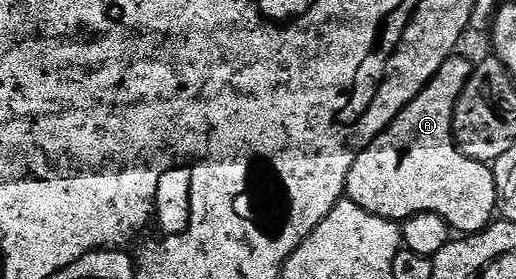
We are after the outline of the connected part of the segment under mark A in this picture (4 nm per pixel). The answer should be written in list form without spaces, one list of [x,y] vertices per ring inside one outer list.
[[[451,54],[444,66],[422,87],[417,98],[382,131],[371,144],[352,162],[352,170],[346,175],[345,195],[356,206],[368,210],[385,220],[401,222],[416,214],[440,214],[451,229],[458,234],[469,234],[484,230],[496,216],[498,195],[491,165],[473,160],[458,149],[454,143],[454,111],[464,86],[468,86],[470,75],[474,73],[475,61],[466,56]]]

